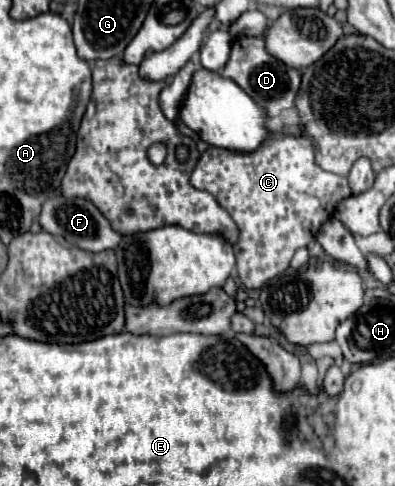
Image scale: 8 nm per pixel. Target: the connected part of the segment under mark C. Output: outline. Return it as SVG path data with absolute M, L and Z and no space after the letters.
M270 137L254 153L208 147L198 159L190 175L190 183L196 189L208 191L238 225L240 239L234 245L234 255L238 265L238 277L246 289L260 289L266 281L288 269L294 251L306 247L316 237L320 225L334 215L336 205L344 197L350 197L346 177L328 173L314 163L314 147L312 141L306 137Z

